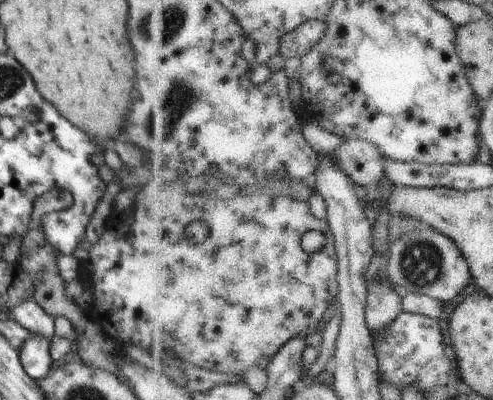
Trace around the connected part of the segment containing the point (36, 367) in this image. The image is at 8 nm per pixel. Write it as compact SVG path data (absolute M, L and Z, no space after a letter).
M43 335L26 338L19 346L18 353L25 372L34 381L44 377L54 365L48 339Z

